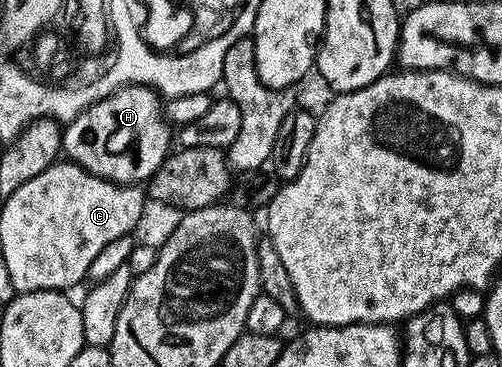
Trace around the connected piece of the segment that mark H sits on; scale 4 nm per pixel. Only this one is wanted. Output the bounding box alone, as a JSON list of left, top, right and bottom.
[61,85,175,186]

